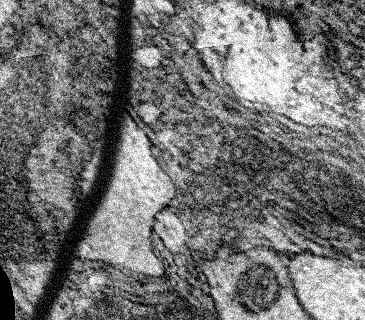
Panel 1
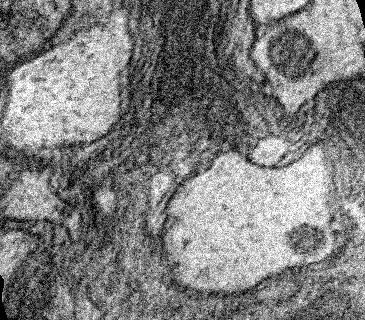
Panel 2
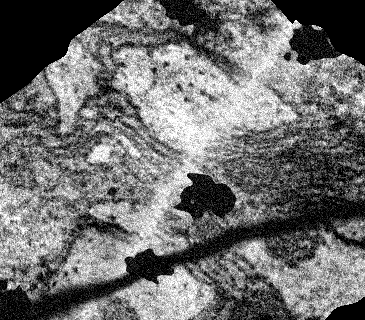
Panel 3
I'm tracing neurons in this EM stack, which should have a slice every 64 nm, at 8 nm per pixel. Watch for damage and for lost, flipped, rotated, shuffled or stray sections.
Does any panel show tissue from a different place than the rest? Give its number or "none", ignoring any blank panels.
none

